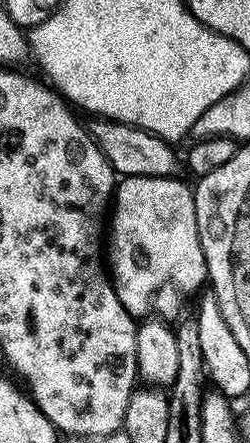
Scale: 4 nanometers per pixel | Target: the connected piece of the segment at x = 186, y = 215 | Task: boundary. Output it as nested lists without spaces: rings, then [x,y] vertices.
[[[134,176],[120,178],[116,184],[114,205],[110,210],[110,238],[112,234],[110,277],[118,300],[122,300],[122,308],[126,308],[126,312],[130,312],[137,320],[173,320],[172,318],[176,317],[179,319],[185,313],[184,305],[192,297],[193,301],[205,289],[208,282],[208,269],[198,236],[194,190],[191,185],[187,186],[178,179],[176,176],[170,178]]]

